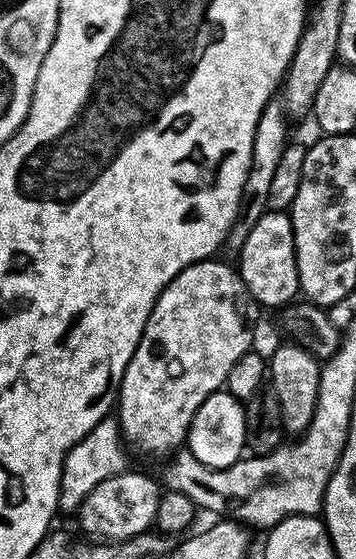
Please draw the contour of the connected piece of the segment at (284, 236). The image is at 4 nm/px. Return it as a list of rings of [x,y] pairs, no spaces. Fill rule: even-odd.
[[[266,211],[257,220],[255,227],[251,227],[251,235],[243,243],[239,254],[239,272],[245,280],[249,294],[258,306],[278,305],[284,307],[298,296],[297,260],[293,246],[293,222],[290,221],[288,212]]]

